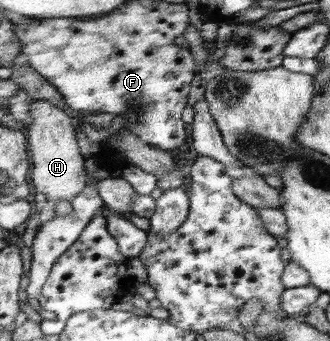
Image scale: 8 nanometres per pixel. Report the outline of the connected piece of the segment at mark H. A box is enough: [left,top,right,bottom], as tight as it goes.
[28,100,90,223]

